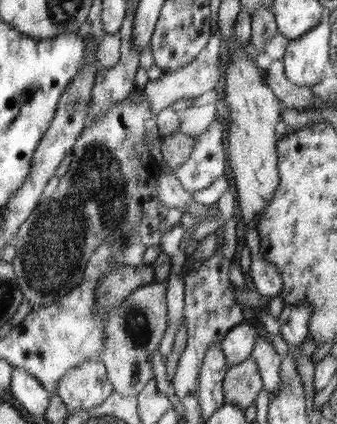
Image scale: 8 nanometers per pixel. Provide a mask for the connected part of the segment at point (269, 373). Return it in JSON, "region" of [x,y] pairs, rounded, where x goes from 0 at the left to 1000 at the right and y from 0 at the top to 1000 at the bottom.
{"region":[[[766,795],[754,804],[748,823],[748,849],[760,854],[772,887],[777,889],[780,915],[807,934],[822,925],[828,910],[846,901],[834,894],[831,854],[834,840],[813,823],[813,816],[786,797]]]}

